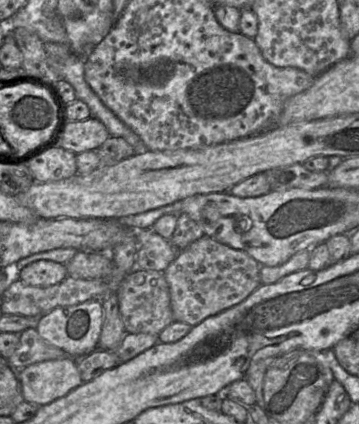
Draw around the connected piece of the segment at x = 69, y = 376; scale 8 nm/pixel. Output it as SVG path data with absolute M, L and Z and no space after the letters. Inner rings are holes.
M72 357L31 364L16 377L24 400L37 406L49 404L83 383L77 360Z

